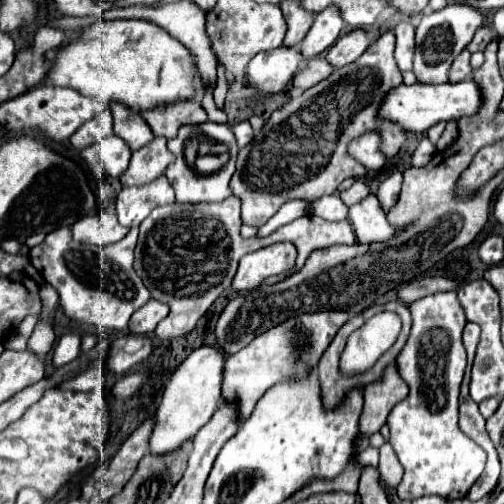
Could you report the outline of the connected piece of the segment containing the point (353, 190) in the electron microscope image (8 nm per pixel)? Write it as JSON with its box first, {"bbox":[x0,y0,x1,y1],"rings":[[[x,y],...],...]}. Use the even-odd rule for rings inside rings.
{"bbox":[339,180,369,206],"rings":[[[357,180],[349,190],[345,190],[345,192],[341,192],[339,196],[345,200],[345,204],[347,206],[353,206],[353,204],[357,204],[361,198],[365,198],[369,194],[368,185],[362,180]]]}

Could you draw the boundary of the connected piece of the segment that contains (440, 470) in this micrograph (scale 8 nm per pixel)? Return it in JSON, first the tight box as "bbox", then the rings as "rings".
{"bbox":[387,290,485,500],"rings":[[[455,290],[425,296],[413,302],[409,310],[413,328],[397,358],[397,372],[407,382],[409,396],[399,402],[387,418],[391,430],[389,442],[405,468],[405,476],[397,486],[397,496],[401,500],[415,500],[427,494],[437,494],[447,500],[465,498],[485,468],[483,448],[467,438],[458,424],[459,386],[467,362],[461,342],[461,332],[467,324],[465,310]]]}

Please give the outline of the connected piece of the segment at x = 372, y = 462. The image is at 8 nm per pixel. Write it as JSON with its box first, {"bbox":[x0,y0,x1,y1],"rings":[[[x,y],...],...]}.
{"bbox":[357,446,379,467],"rings":[[[368,446],[363,452],[357,456],[358,462],[363,466],[378,467],[379,449]]]}

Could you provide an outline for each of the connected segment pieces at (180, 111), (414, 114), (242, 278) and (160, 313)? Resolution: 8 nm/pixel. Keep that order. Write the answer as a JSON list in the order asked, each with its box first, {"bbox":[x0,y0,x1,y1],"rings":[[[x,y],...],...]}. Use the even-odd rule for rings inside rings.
[{"bbox":[141,100,207,138],"rings":[[[185,100],[175,104],[161,104],[141,112],[155,136],[171,138],[183,124],[201,124],[207,120],[203,106],[197,100]]]},{"bbox":[379,78,483,134],"rings":[[[467,78],[459,84],[413,84],[413,86],[397,86],[387,94],[387,100],[383,102],[383,108],[379,110],[381,118],[397,122],[407,132],[423,134],[437,122],[449,122],[459,120],[463,116],[475,116],[479,108],[483,106],[483,92],[479,84],[473,78]]]},{"bbox":[233,242,297,290],"rings":[[[279,242],[243,256],[233,278],[233,290],[257,288],[265,278],[289,270],[295,264],[295,256],[297,250],[291,242]]]},{"bbox":[129,298,169,334],"rings":[[[151,298],[143,308],[139,308],[137,312],[133,312],[131,320],[129,320],[129,330],[131,332],[139,332],[139,334],[151,334],[157,324],[169,314],[167,304]]]}]

